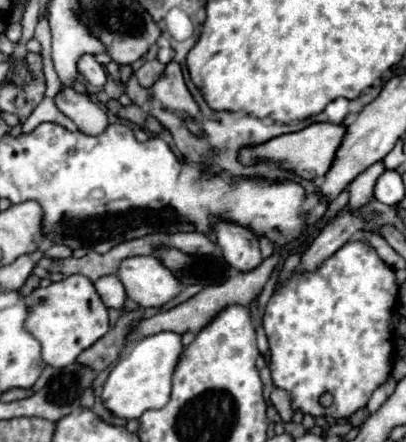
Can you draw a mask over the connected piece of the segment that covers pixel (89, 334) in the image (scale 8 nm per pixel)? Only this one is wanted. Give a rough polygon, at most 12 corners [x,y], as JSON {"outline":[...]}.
{"outline":[[69,275],[27,297],[27,331],[57,369],[109,331],[93,283]]}

